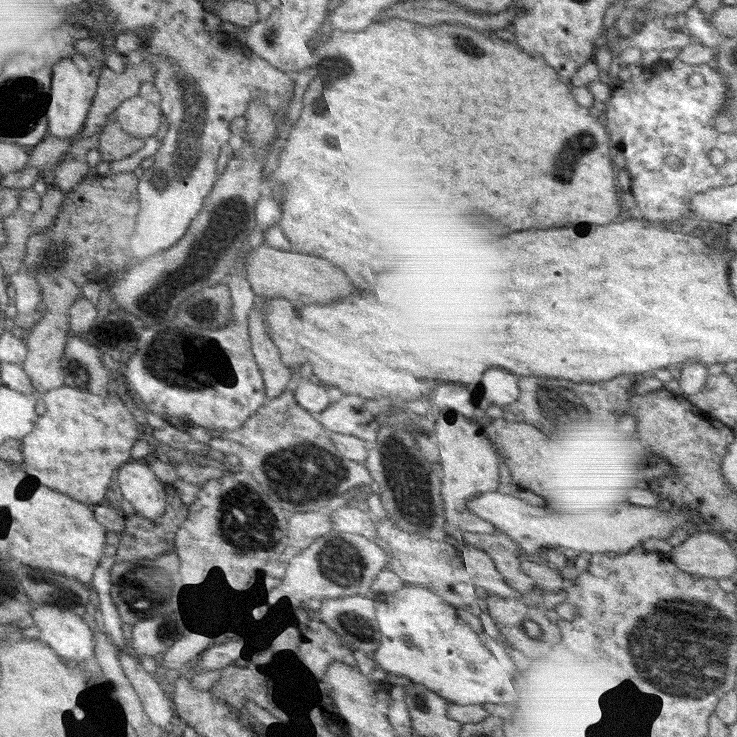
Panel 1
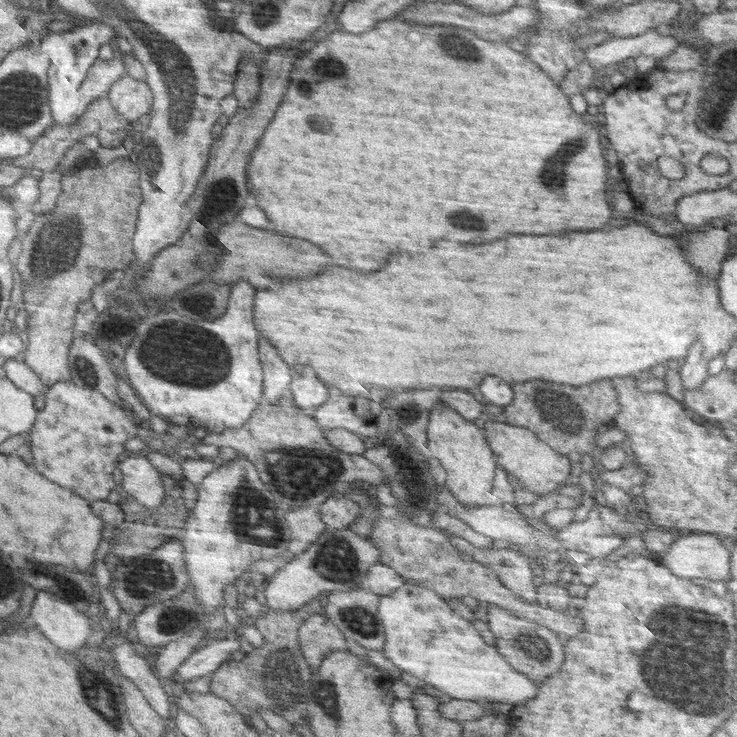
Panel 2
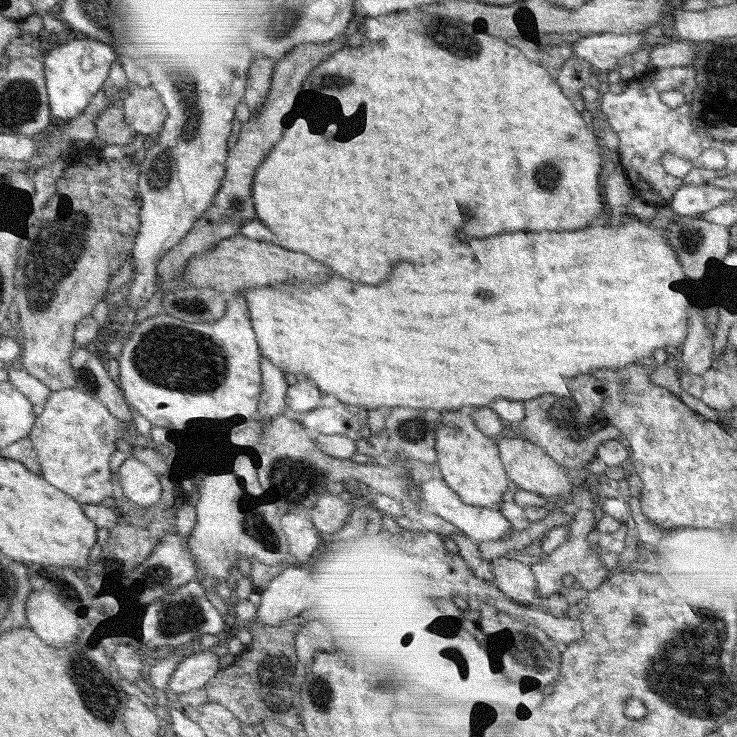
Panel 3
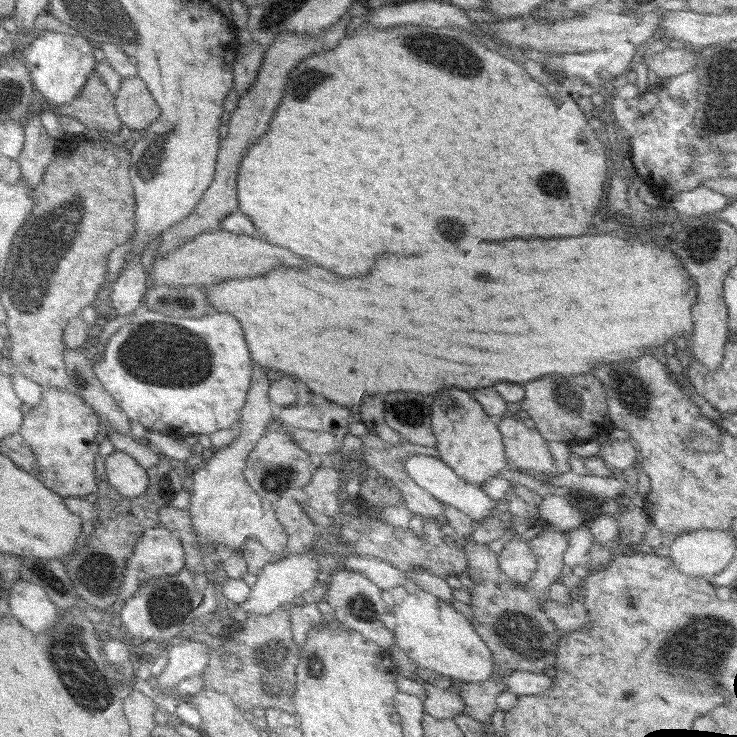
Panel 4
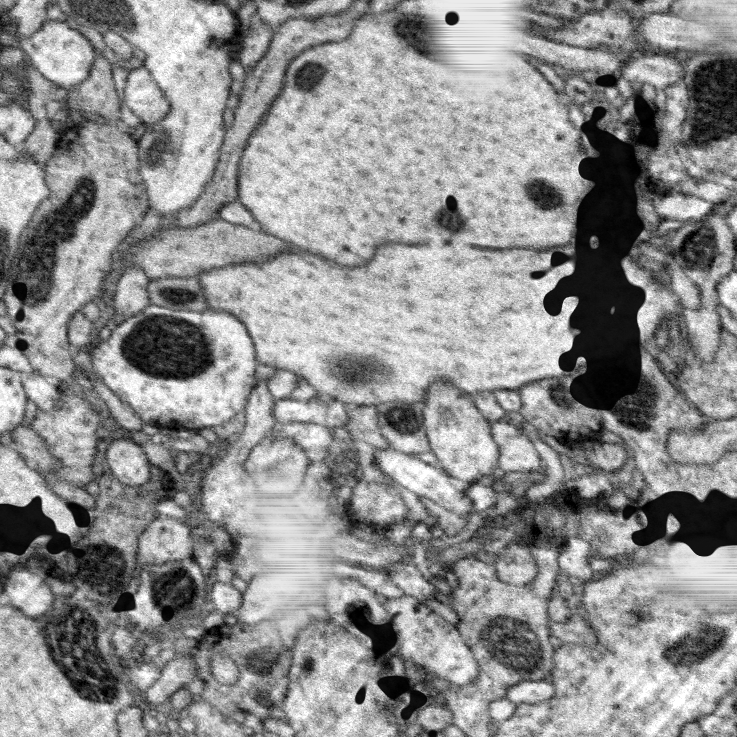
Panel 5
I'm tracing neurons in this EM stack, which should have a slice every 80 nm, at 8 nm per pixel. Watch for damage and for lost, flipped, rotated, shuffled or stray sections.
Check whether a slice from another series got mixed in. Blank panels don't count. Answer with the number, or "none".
none

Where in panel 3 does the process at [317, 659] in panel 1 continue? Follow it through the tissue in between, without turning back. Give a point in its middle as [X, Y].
[314, 639]

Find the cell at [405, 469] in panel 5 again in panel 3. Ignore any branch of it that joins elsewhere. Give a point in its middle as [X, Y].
[481, 525]

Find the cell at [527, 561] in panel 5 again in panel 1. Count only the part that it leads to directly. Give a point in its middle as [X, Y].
[507, 555]

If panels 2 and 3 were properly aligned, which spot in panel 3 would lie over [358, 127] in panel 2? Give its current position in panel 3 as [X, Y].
[370, 144]

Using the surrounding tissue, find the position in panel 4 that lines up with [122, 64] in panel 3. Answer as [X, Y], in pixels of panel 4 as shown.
[111, 60]

